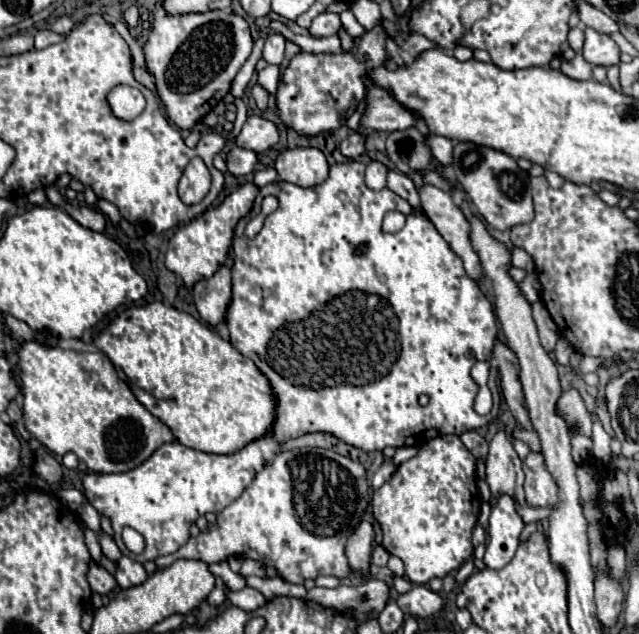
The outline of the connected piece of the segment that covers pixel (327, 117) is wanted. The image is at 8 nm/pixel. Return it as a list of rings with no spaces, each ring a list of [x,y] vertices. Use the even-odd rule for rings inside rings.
[[[378,26],[360,38],[356,52],[298,52],[284,68],[276,92],[276,114],[286,128],[292,128],[304,138],[316,138],[318,134],[338,130],[346,124],[346,118],[356,112],[360,102],[366,100],[368,72],[380,68],[386,60],[384,28]]]

